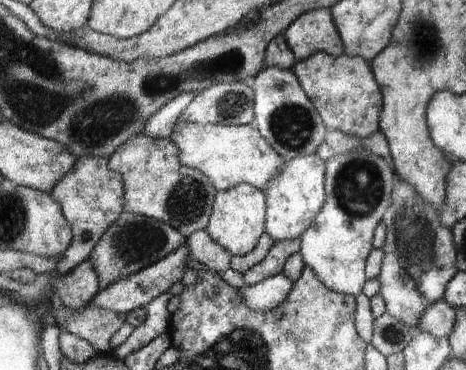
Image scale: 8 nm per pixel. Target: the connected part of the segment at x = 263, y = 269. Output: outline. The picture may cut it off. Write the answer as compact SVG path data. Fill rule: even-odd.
M300 239L275 242L266 258L243 274L244 282L246 282L246 285L254 286L254 284L258 284L265 278L279 277L283 273L286 260L300 249Z

